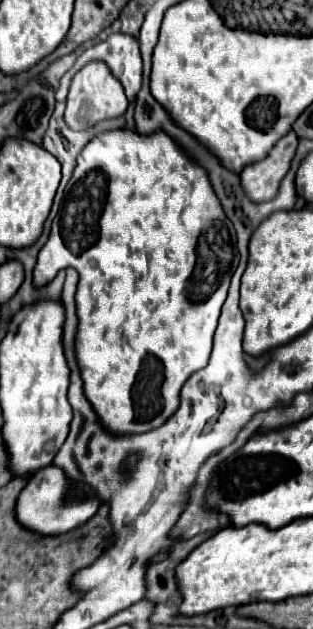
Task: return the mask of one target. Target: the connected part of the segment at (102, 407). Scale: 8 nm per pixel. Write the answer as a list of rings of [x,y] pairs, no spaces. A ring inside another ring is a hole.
[[[113,129],[99,133],[85,145],[81,157],[77,157],[77,165],[73,177],[69,179],[71,185],[65,189],[63,203],[59,207],[59,215],[53,219],[51,235],[43,245],[43,253],[39,253],[37,267],[33,271],[35,285],[43,285],[45,279],[45,263],[65,263],[65,267],[73,267],[79,273],[77,285],[77,317],[79,317],[79,333],[77,333],[77,361],[81,367],[81,375],[85,381],[85,395],[91,401],[95,413],[99,413],[103,427],[109,433],[123,435],[123,433],[145,433],[157,429],[159,425],[169,419],[175,409],[179,407],[179,391],[183,383],[189,379],[191,373],[203,369],[211,355],[213,333],[217,327],[217,319],[221,313],[221,305],[227,297],[229,279],[237,267],[237,237],[233,223],[227,219],[213,187],[209,181],[209,173],[173,141],[167,133],[153,133],[153,137],[141,137],[131,129]]]

